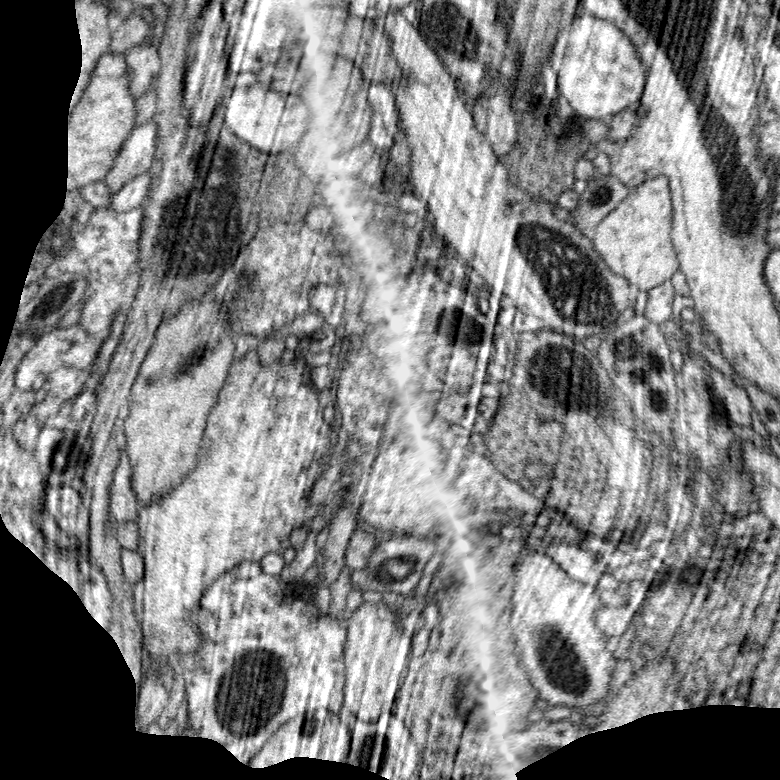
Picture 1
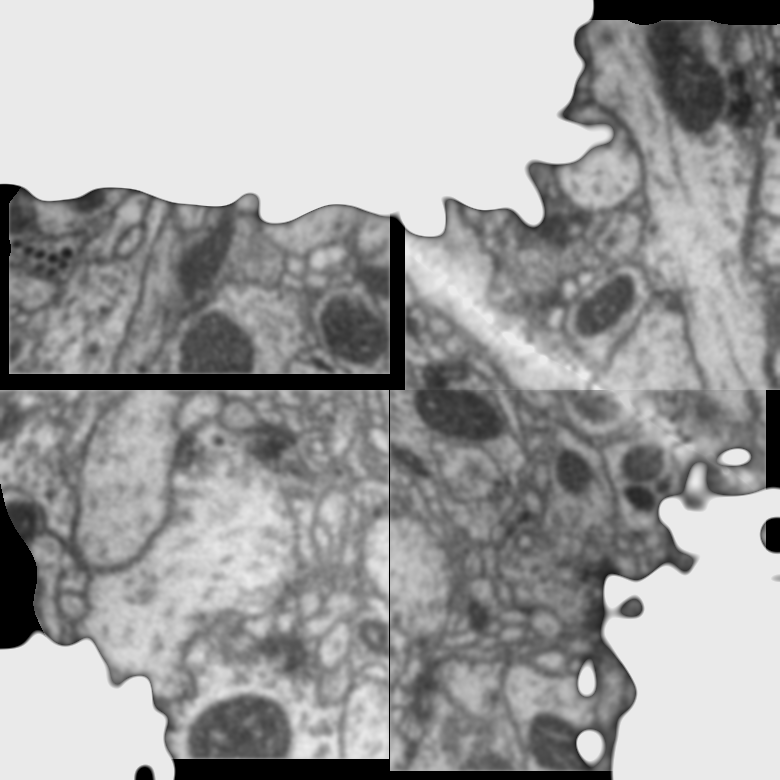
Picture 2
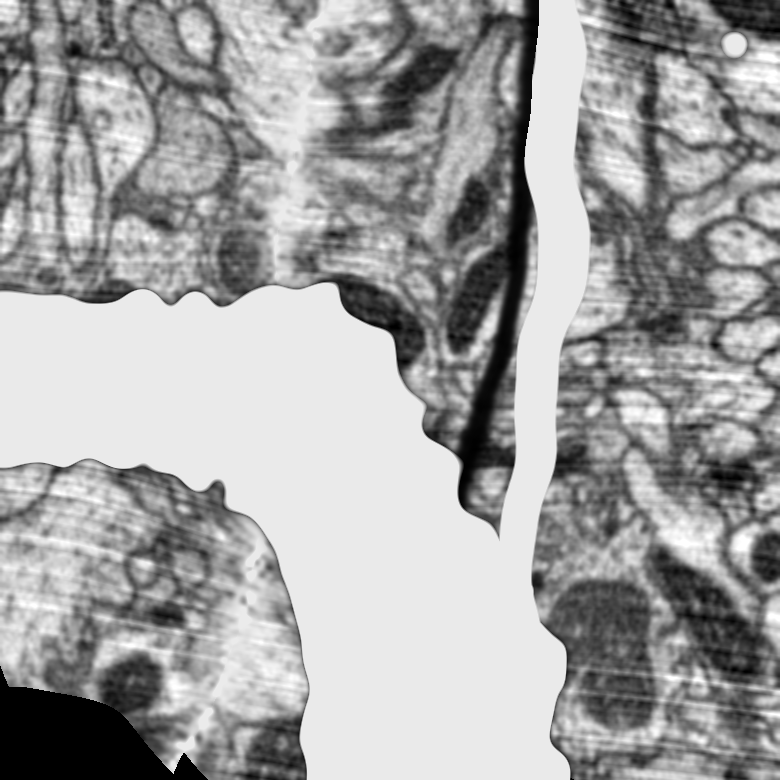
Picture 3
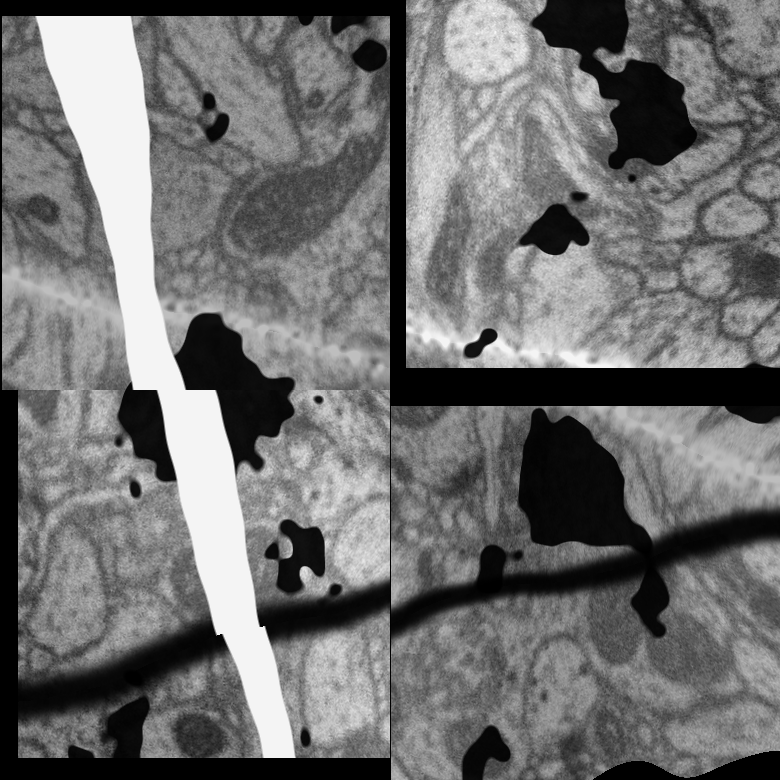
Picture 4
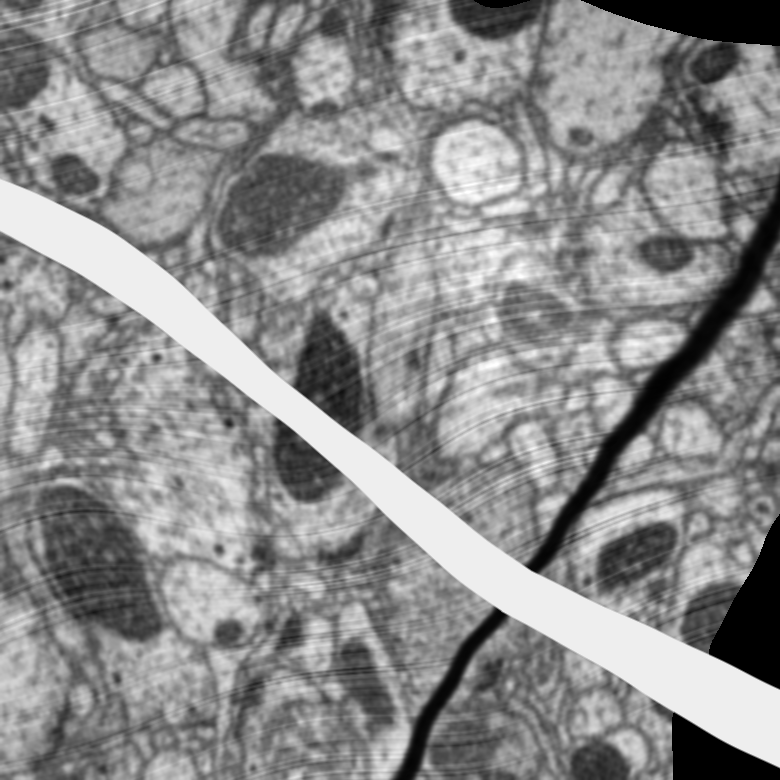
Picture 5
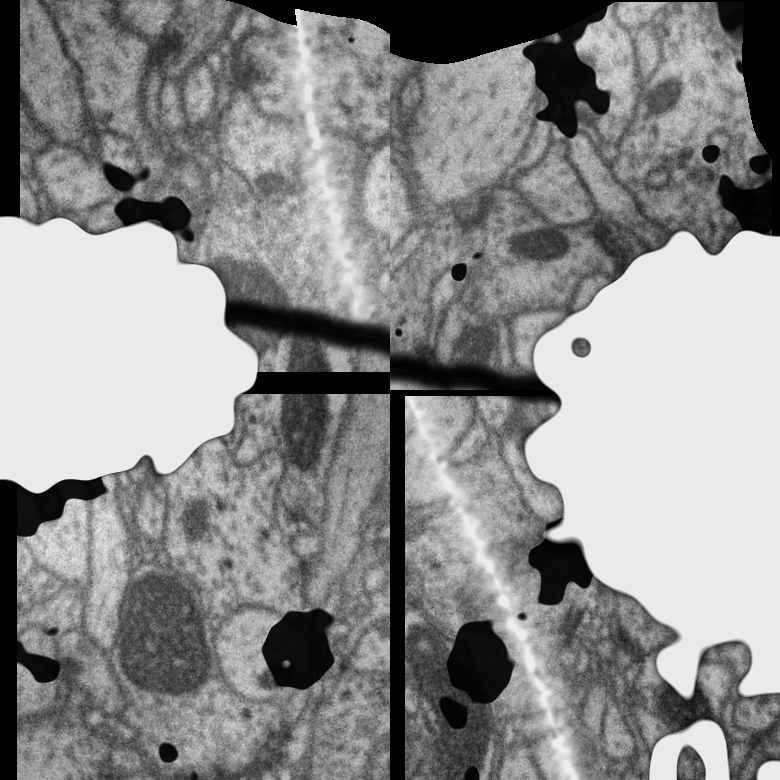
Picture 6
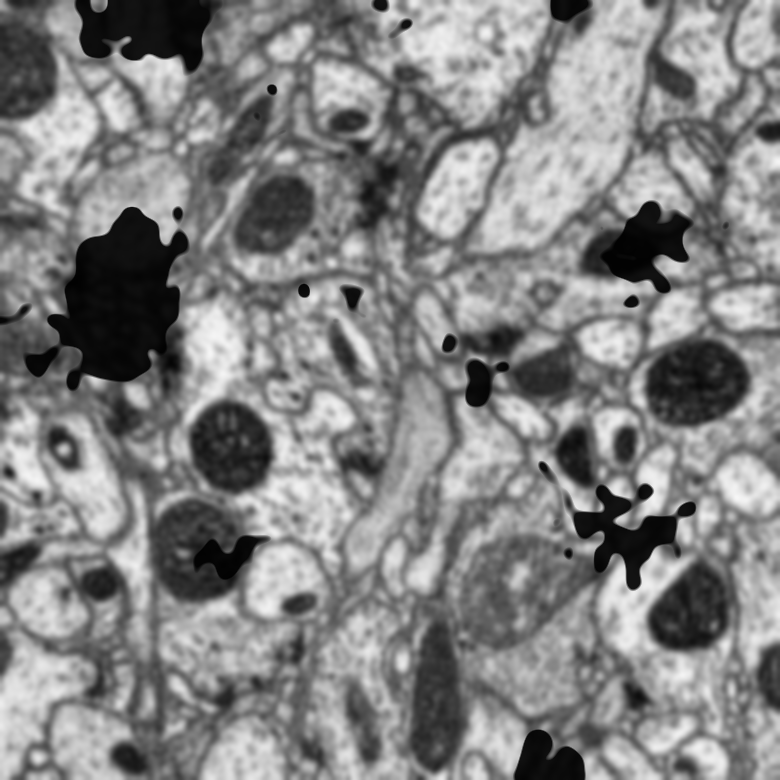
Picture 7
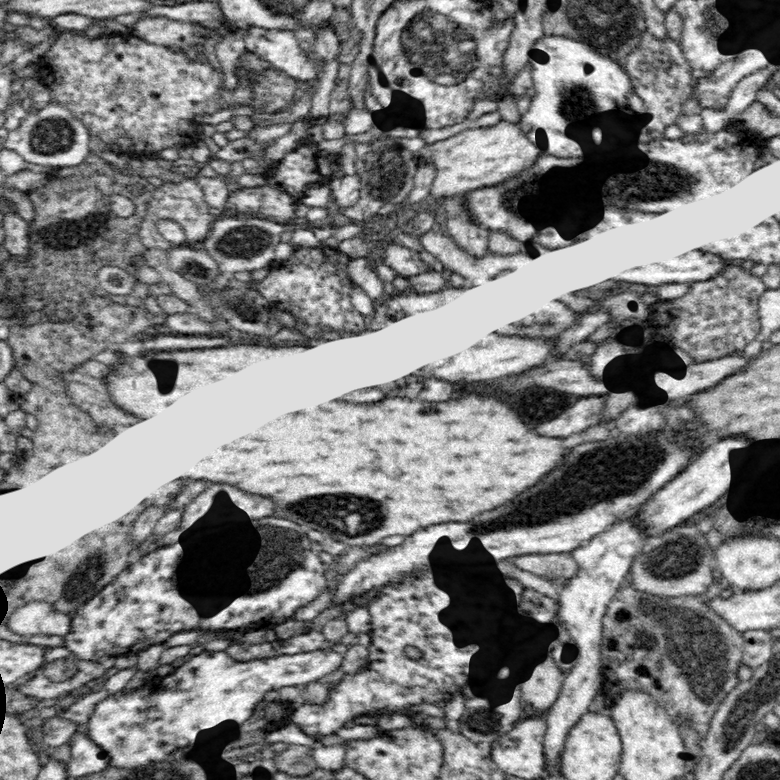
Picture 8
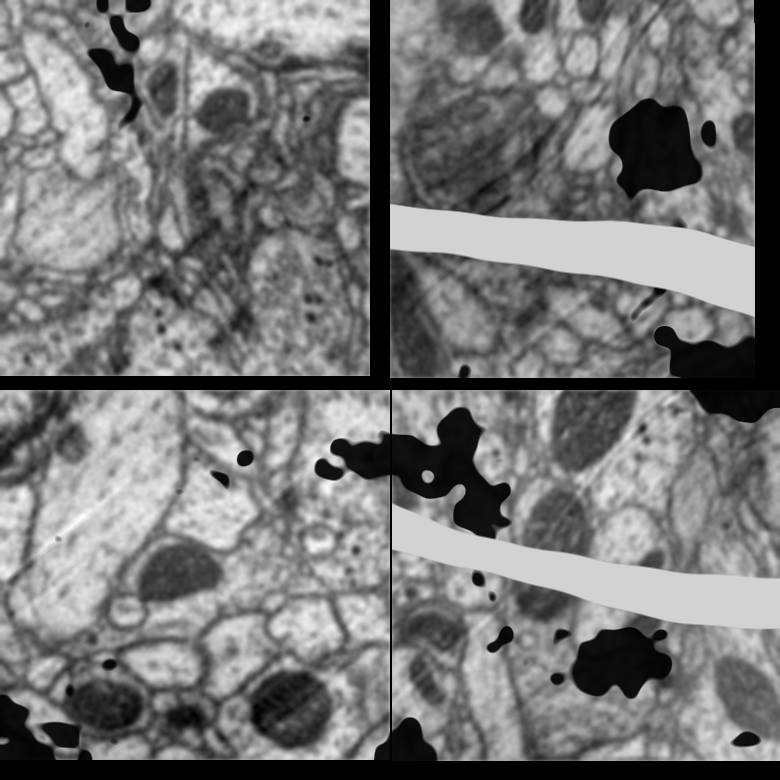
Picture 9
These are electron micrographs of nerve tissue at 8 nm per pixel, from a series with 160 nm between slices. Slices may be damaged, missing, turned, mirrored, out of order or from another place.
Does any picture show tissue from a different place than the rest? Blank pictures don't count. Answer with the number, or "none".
8

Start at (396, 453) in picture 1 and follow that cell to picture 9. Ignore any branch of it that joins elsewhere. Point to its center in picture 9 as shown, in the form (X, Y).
(626, 553)

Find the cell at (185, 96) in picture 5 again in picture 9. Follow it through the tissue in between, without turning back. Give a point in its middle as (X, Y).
(32, 118)

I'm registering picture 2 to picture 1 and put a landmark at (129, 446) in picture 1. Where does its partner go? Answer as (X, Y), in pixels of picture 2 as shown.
(93, 494)

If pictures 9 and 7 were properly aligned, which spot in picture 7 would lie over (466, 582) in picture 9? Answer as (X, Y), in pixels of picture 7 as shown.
(105, 536)

